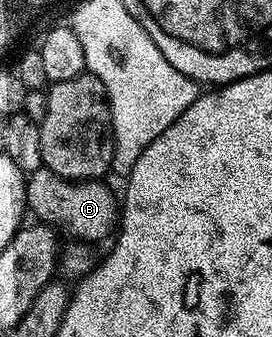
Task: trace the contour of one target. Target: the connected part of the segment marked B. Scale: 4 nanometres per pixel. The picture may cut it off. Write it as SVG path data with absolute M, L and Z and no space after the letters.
M43 167L33 169L26 181L26 205L40 216L37 218L41 222L62 221L76 236L74 238L84 243L96 243L92 241L102 240L108 232L111 234L118 221L117 194L115 197L104 183L100 179L84 179L77 183Z

